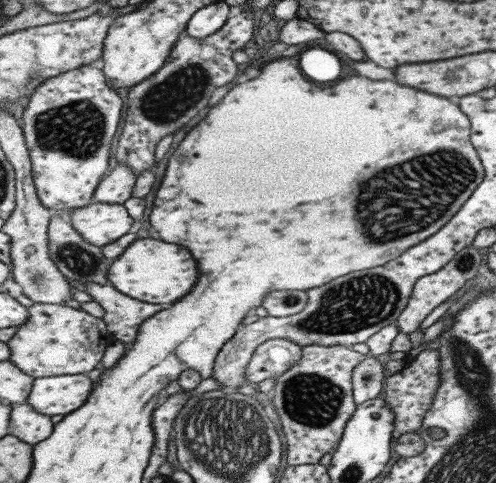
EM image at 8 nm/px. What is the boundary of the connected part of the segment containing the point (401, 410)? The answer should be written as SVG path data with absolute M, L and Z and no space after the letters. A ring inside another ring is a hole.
M437 349L420 351L410 364L403 366L400 371L392 375L387 375L381 392L383 393L385 407L389 407L395 415L393 430L391 430L391 436L394 439L405 434L405 432L416 433L421 428L423 416L433 402L433 394L435 394L437 386L439 386L439 353L437 353Z

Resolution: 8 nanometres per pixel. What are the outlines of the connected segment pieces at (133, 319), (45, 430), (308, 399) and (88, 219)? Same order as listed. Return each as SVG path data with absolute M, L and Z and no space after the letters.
M87 282L84 286L85 292L93 296L93 300L104 308L103 318L110 332L123 344L135 343L141 324L168 307L164 304L137 300L121 292L113 284Z
M29 403L13 404L11 432L19 436L21 440L27 440L35 445L39 444L53 434L55 424L51 416L39 413Z
M310 344L302 347L299 361L277 378L273 405L287 440L289 465L317 464L323 454L338 446L341 430L345 430L355 410L351 400L351 372L365 356L341 344Z
M98 202L66 215L86 241L104 247L130 234L134 218L123 204Z

